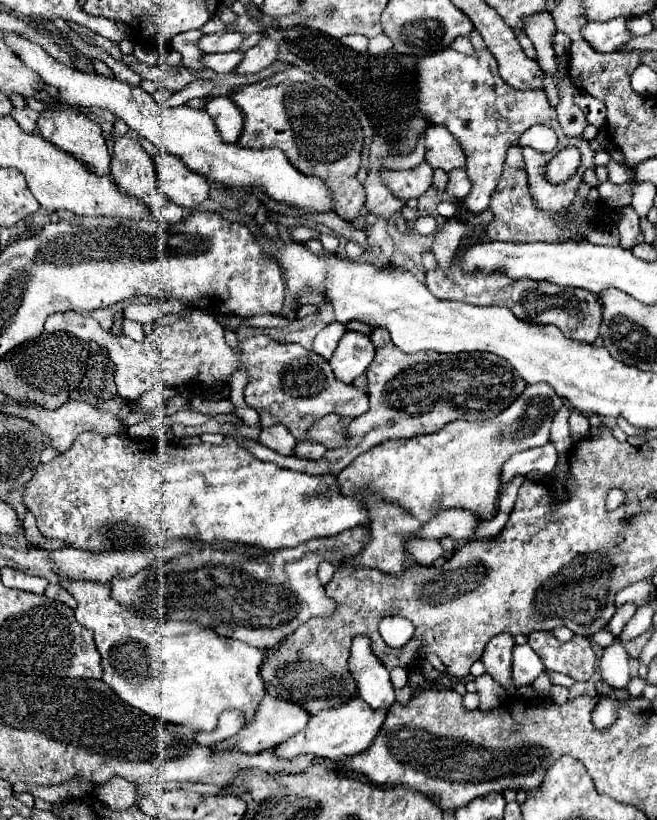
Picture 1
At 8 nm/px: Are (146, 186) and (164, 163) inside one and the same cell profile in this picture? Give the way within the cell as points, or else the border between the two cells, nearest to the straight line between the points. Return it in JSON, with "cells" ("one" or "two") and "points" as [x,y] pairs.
{"cells":"two","points":[[153,157],[159,190],[177,206],[182,206],[188,211]]}

